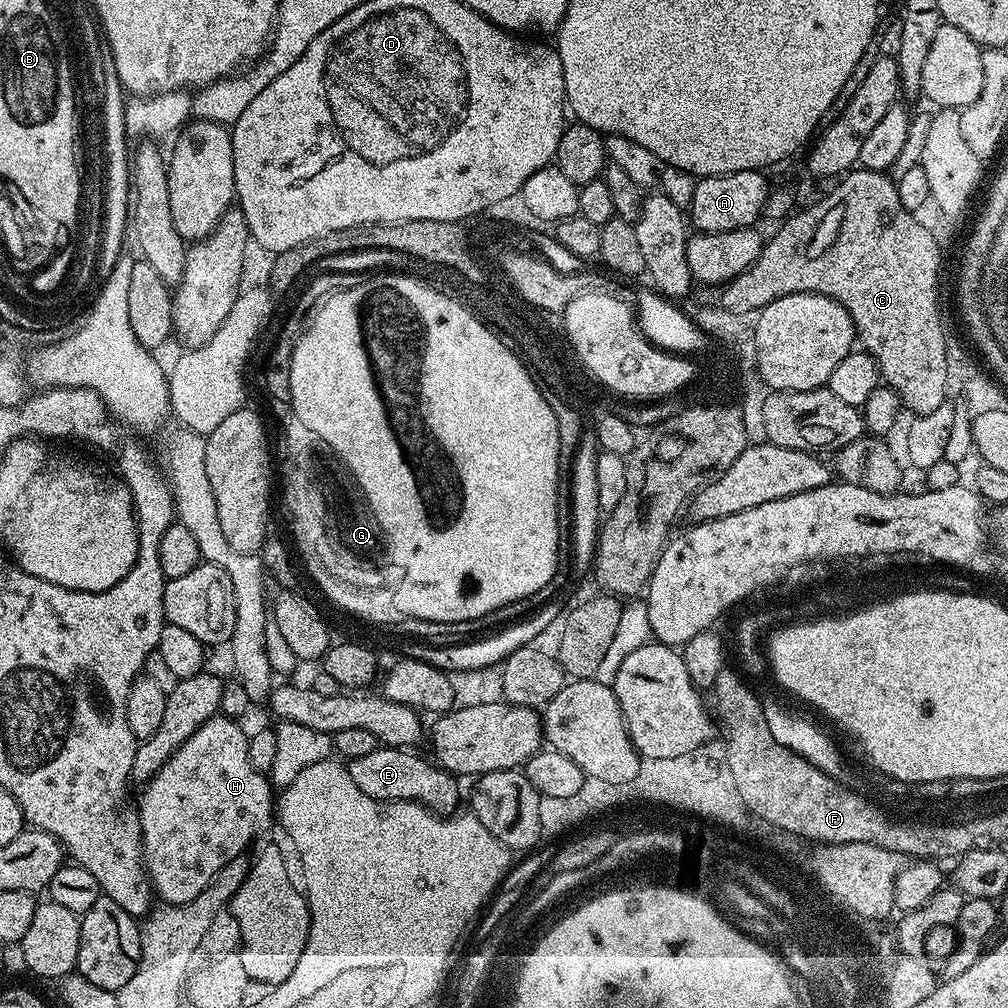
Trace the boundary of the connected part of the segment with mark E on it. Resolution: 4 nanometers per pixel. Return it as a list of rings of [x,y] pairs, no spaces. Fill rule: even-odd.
[[[377,746],[366,758],[347,761],[346,767],[350,778],[354,778],[354,786],[362,790],[362,794],[370,794],[375,800],[415,800],[425,808],[437,814],[452,814],[457,811],[456,803],[460,800],[460,788],[457,777],[445,772],[431,759],[423,760],[412,750],[402,748],[386,748]]]

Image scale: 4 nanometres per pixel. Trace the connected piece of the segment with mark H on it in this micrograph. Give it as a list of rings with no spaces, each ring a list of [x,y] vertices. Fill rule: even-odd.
[[[211,716],[143,785],[138,807],[140,847],[155,895],[165,904],[185,904],[198,898],[216,879],[218,870],[245,855],[259,833],[271,825],[271,820],[273,823],[274,788],[265,773],[254,770],[248,753],[249,733],[236,724],[239,723],[230,716]]]

